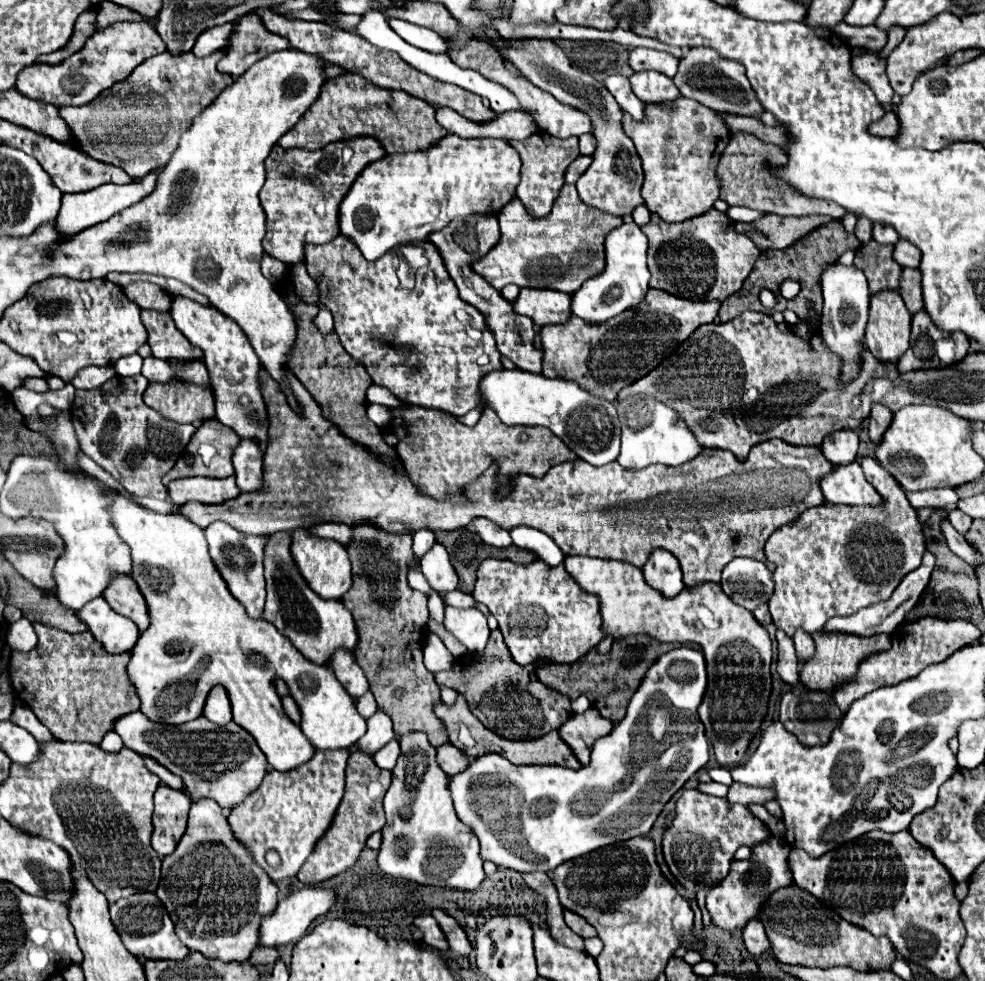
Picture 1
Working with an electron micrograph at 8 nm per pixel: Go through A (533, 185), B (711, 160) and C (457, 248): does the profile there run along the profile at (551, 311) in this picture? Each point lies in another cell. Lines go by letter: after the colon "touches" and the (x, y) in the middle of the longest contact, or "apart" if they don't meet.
A: apart
B: apart
C: touches (523, 314)

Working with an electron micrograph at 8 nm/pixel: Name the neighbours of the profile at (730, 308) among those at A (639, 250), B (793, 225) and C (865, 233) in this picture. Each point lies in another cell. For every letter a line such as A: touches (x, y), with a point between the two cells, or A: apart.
A: apart
B: touches (797, 239)
C: touches (857, 238)

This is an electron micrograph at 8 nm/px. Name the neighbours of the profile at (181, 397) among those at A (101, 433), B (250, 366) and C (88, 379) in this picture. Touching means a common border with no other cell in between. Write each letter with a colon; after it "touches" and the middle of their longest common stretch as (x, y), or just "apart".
A: touches (159, 411)
B: touches (214, 400)
C: apart

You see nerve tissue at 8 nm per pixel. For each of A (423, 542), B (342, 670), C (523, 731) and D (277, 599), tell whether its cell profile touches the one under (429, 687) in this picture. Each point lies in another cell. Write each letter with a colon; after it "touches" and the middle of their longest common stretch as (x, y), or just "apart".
A: touches (412, 550)
B: touches (361, 668)
C: touches (436, 682)
D: touches (353, 620)

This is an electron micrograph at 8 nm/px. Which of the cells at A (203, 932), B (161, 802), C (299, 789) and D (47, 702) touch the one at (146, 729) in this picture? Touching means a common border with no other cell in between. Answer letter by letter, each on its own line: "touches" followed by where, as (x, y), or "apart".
A: touches (213, 800)
B: touches (186, 795)
C: touches (252, 792)
D: touches (122, 716)

